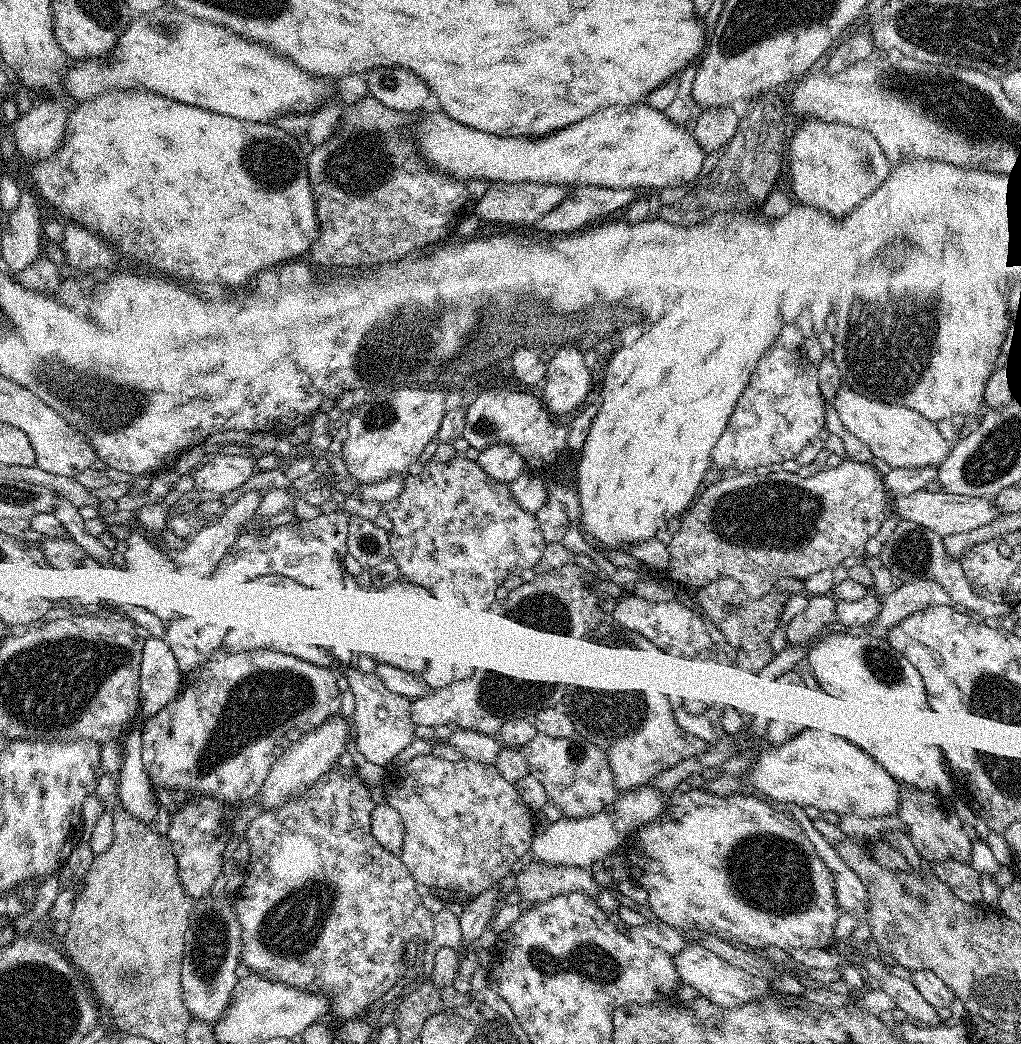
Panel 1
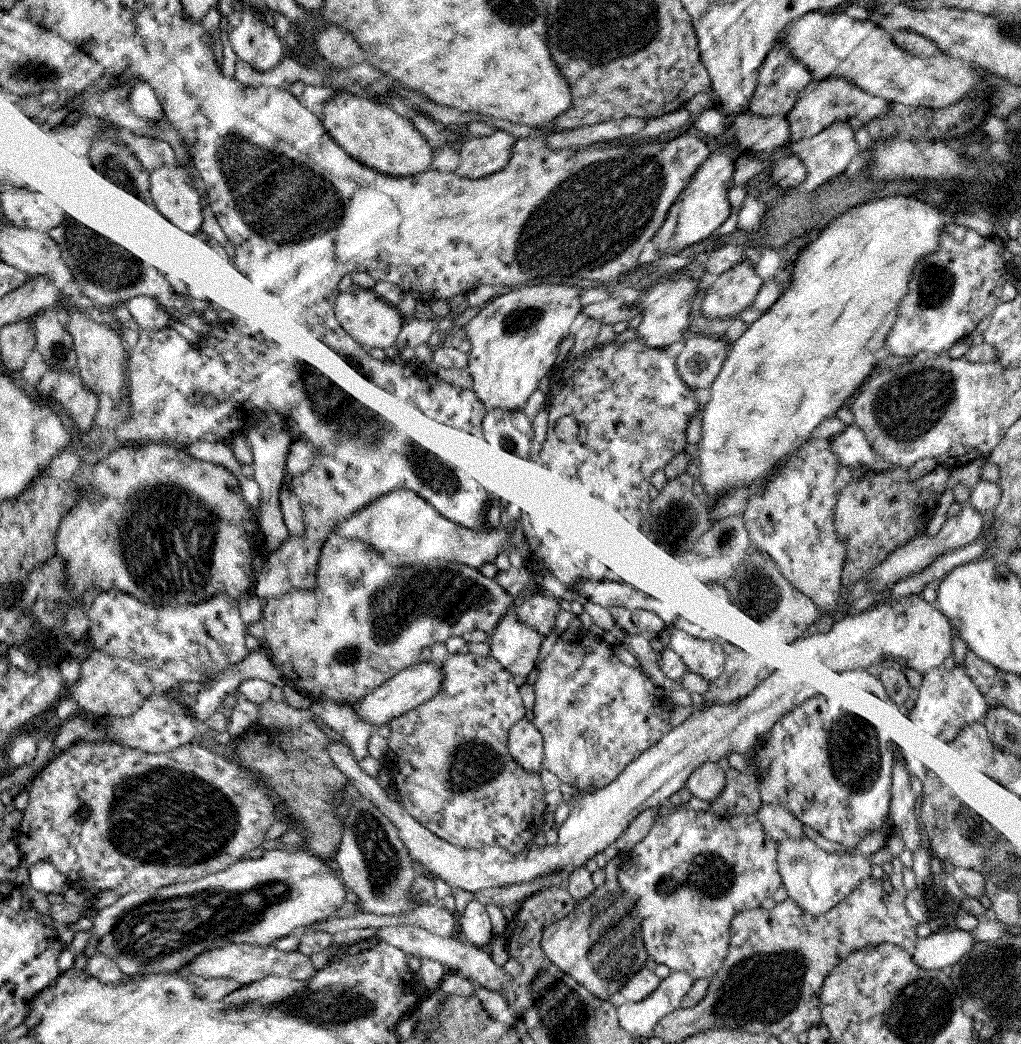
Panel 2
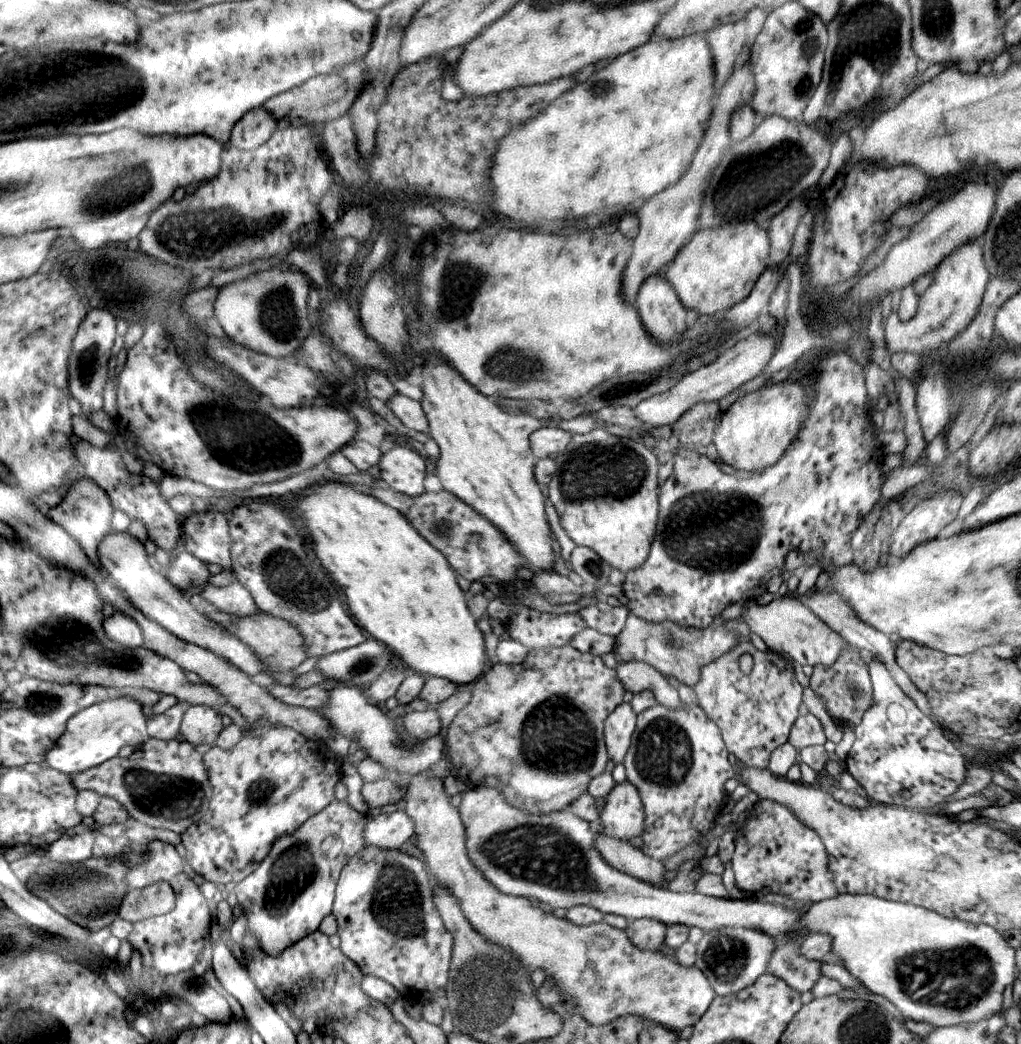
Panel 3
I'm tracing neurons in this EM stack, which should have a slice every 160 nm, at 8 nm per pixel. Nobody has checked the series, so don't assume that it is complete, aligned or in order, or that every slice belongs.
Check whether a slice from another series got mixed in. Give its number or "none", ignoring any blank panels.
none

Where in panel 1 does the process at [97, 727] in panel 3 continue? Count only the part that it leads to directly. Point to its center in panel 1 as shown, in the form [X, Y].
[870, 677]

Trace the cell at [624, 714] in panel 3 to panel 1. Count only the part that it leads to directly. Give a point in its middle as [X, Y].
[383, 724]

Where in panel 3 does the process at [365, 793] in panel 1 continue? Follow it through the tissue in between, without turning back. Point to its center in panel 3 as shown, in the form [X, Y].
[681, 763]

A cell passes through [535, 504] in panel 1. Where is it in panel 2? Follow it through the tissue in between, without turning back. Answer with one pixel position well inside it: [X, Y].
[699, 358]

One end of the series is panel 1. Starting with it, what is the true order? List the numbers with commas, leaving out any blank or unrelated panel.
1, 2, 3

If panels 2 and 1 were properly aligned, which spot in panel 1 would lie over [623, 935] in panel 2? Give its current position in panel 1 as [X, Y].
[507, 1029]

